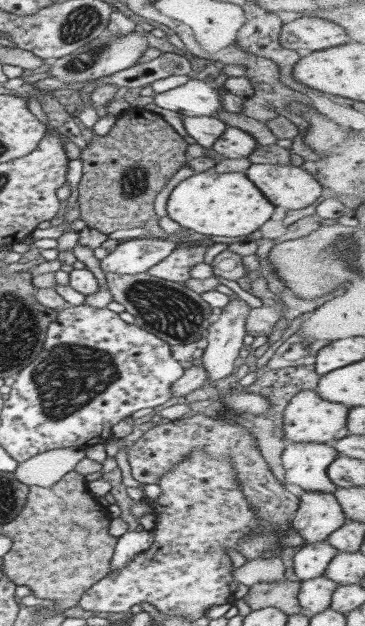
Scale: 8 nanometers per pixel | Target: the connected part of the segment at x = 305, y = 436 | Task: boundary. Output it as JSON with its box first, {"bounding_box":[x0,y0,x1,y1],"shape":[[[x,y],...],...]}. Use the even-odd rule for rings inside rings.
{"bounding_box":[281,389,349,444],"shape":[[[313,389],[297,392],[287,402],[283,410],[281,424],[284,428],[282,429],[282,435],[291,443],[315,442],[316,444],[330,444],[331,441],[339,440],[348,434],[346,430],[348,410],[349,408],[343,404],[334,404],[333,402],[322,400]]]}

